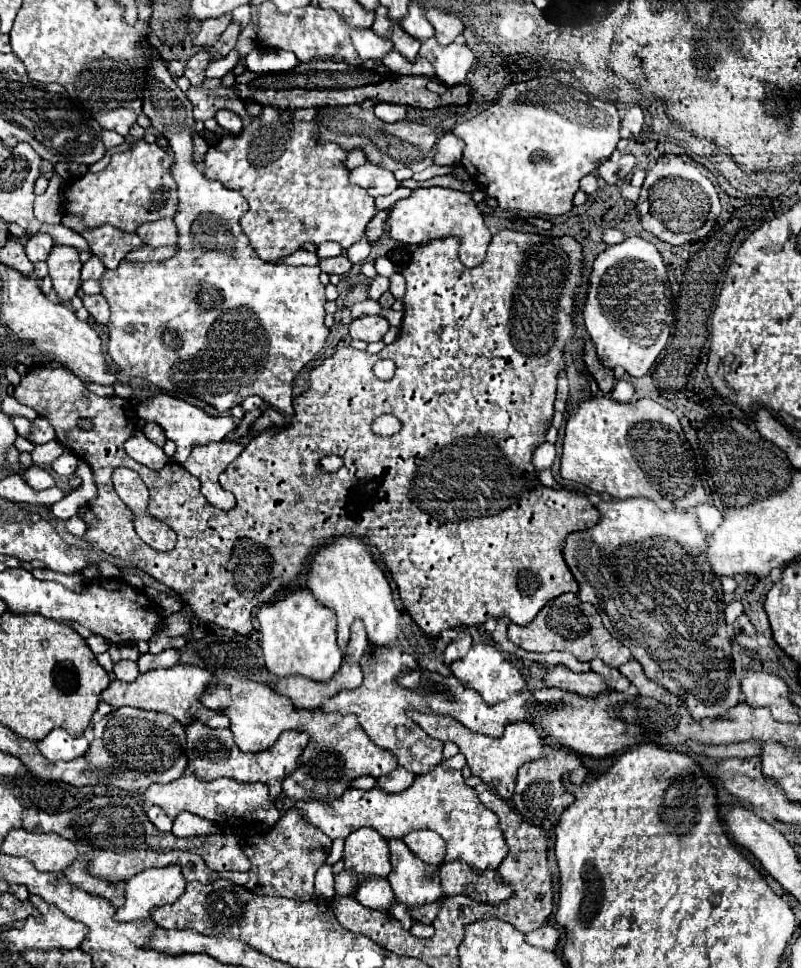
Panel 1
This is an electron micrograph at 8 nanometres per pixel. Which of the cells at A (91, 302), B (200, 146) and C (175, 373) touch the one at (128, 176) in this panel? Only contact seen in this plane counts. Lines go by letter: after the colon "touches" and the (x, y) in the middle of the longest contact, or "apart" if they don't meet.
A: apart
B: apart
C: touches (175, 182)

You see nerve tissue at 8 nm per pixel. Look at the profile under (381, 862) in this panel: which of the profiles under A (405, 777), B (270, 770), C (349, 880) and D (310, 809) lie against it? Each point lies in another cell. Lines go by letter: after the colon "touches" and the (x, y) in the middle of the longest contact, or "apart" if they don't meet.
A: apart
B: apart
C: touches (353, 870)
D: touches (369, 827)

